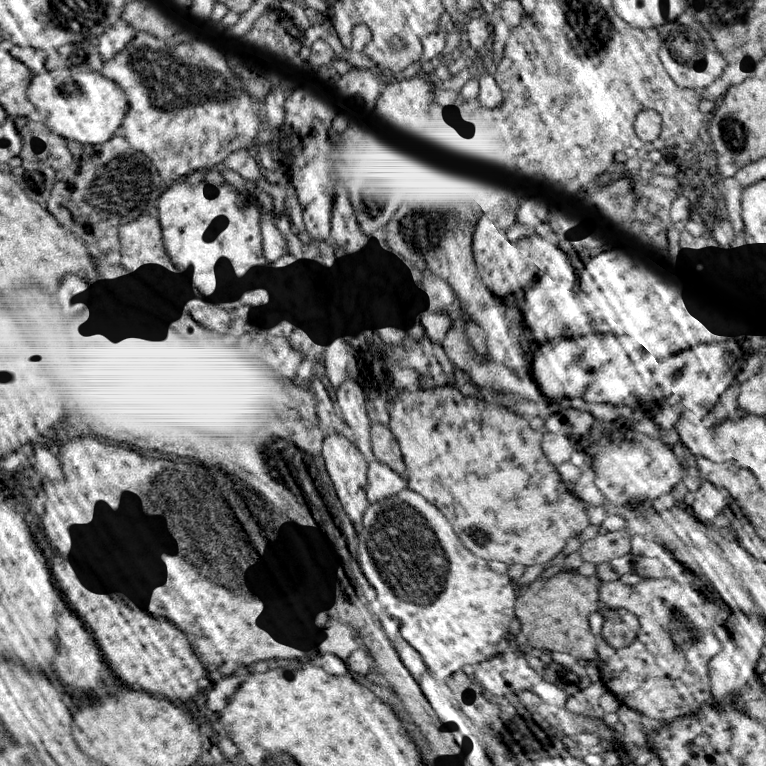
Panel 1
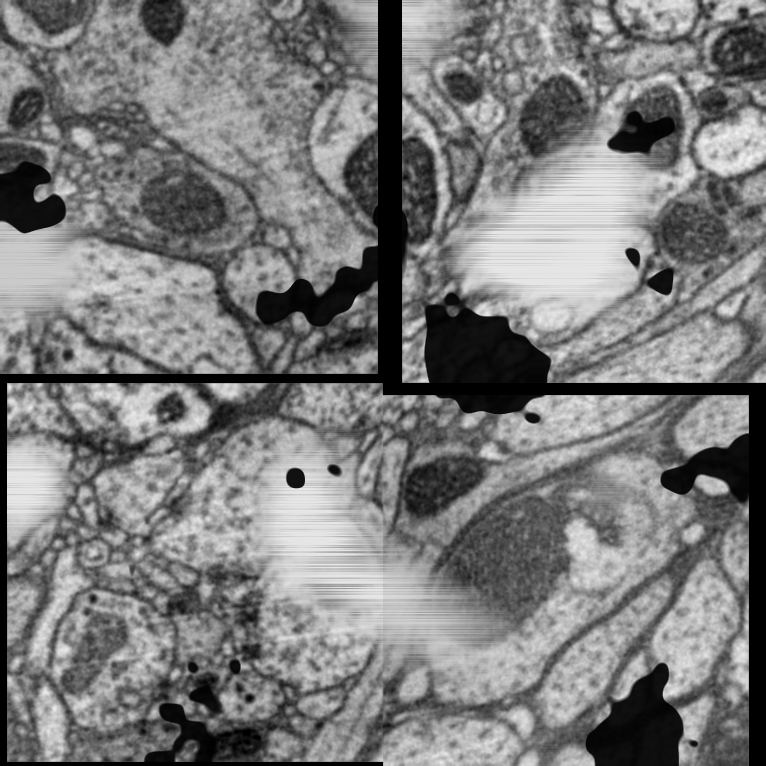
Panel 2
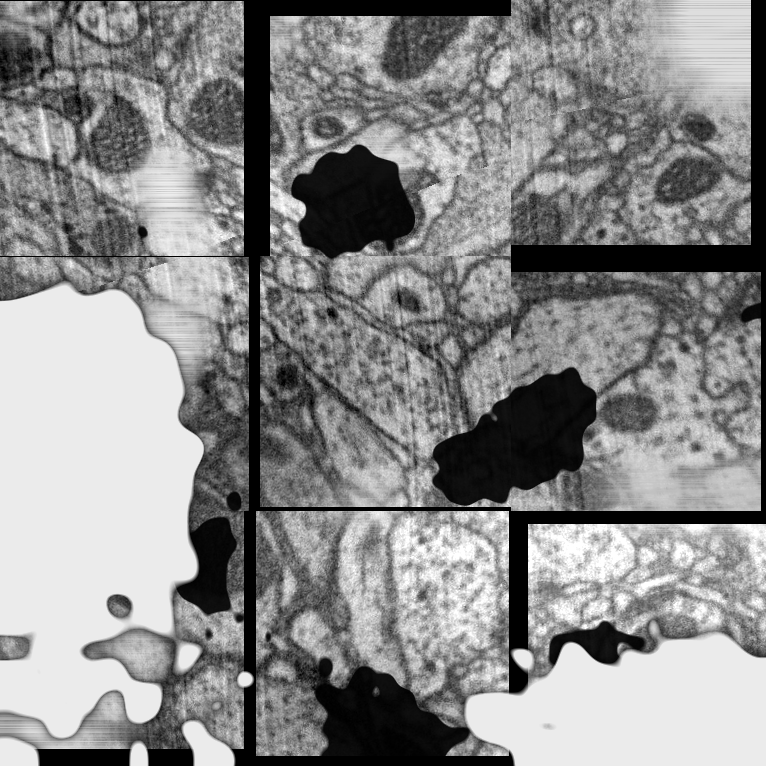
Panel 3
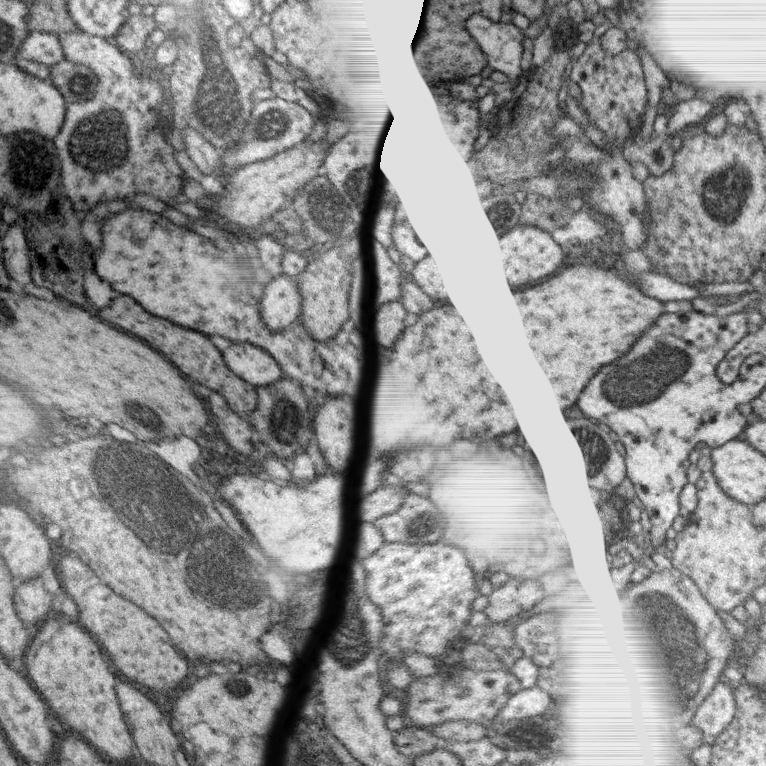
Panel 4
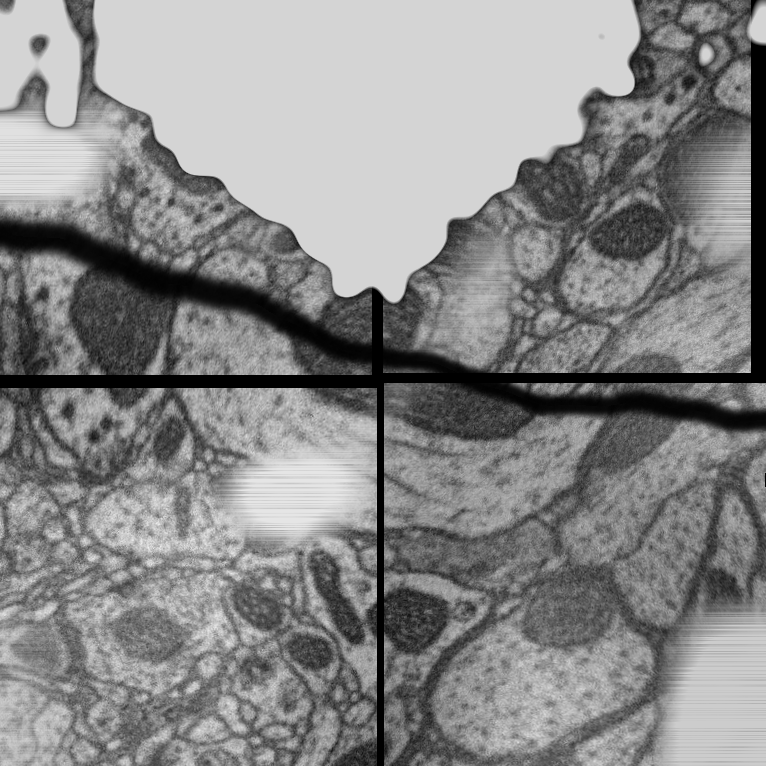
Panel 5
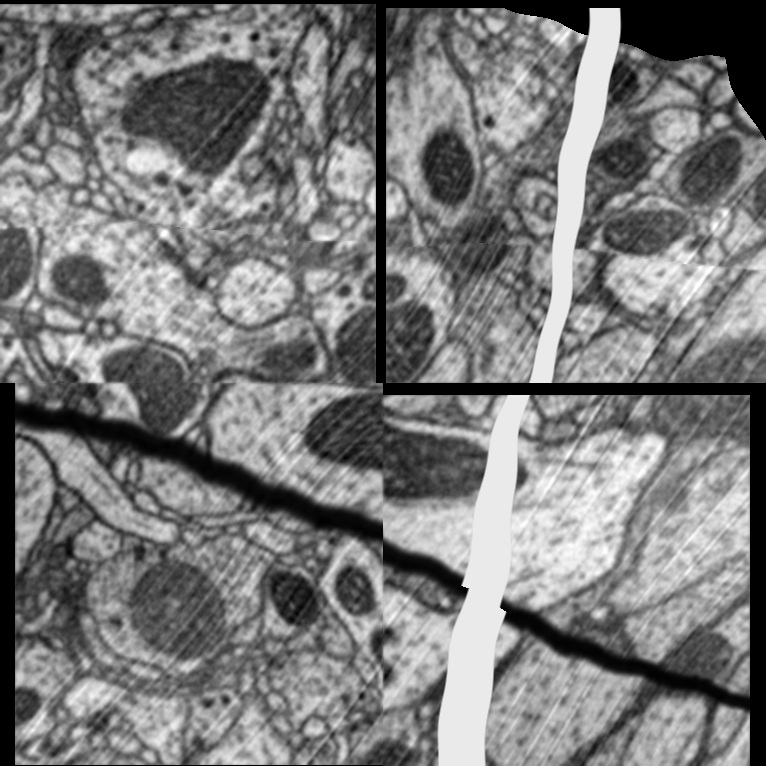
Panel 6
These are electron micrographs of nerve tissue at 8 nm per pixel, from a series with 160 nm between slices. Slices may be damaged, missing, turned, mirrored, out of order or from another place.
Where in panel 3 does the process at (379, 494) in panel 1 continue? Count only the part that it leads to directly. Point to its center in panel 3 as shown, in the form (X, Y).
(361, 567)

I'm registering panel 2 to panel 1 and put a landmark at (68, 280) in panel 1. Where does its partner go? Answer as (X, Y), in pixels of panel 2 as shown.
(726, 314)

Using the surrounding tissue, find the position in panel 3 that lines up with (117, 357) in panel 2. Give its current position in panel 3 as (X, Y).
(627, 392)

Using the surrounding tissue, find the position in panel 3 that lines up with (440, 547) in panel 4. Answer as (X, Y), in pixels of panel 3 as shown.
(458, 538)

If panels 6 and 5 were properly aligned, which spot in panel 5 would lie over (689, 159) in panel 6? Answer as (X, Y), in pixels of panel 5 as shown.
(687, 140)

